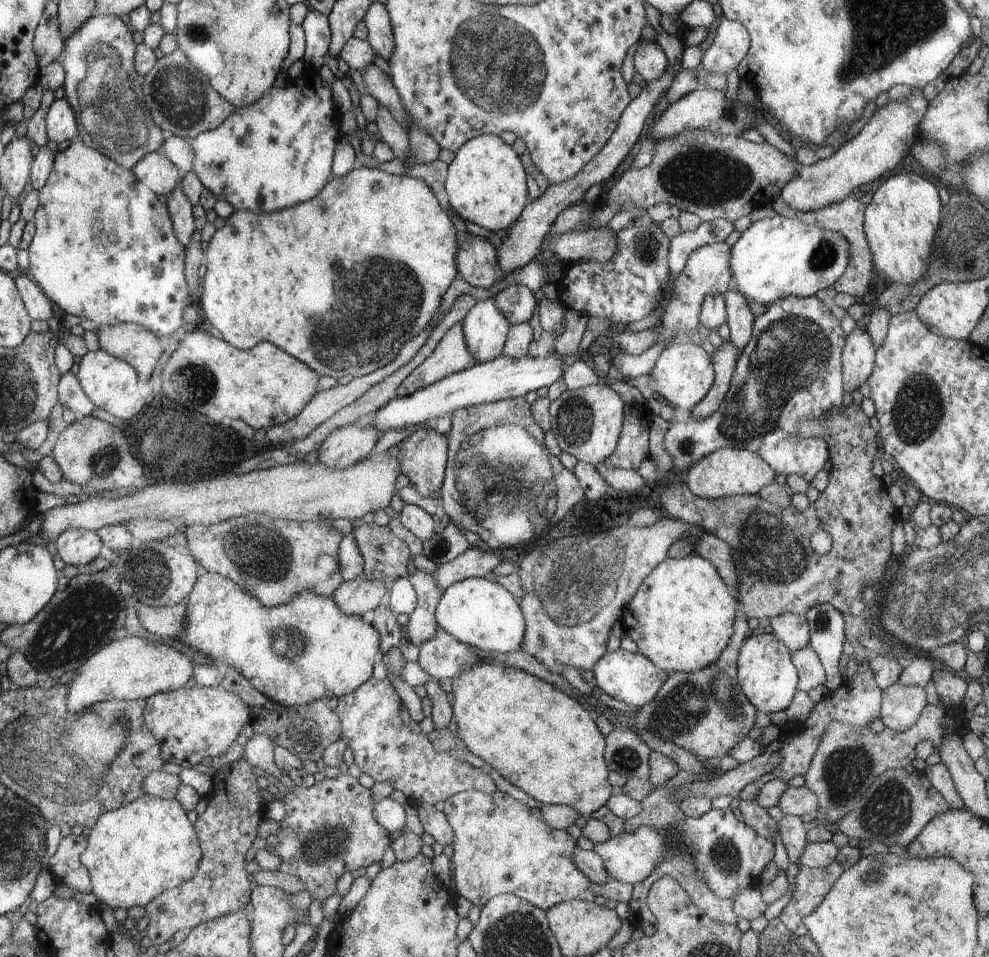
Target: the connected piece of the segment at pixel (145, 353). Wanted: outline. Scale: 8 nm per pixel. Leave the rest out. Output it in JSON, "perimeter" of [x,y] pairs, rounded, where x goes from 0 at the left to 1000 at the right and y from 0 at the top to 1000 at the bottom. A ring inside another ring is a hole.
{"perimeter":[[[138,338],[102,340],[96,348],[99,351],[100,364],[132,379],[150,403],[152,391],[156,389],[164,370],[160,349]]]}

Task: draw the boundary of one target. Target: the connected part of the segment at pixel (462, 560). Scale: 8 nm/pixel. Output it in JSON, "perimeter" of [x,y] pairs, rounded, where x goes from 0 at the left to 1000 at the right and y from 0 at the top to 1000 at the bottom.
{"perimeter":[[[479,572],[455,587],[443,589],[435,602],[439,602],[443,614],[449,619],[455,612],[475,603],[495,603],[497,596],[509,585],[499,577]]]}

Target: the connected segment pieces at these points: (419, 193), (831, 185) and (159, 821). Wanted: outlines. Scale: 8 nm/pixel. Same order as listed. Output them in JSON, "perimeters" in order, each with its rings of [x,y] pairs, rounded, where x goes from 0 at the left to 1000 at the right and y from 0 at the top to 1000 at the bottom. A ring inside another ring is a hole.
{"perimeters":[[[[361,172],[350,184],[336,186],[336,190],[331,190],[326,201],[305,213],[275,224],[240,219],[229,228],[226,236],[216,243],[206,264],[207,278],[204,285],[206,293],[204,293],[205,303],[200,310],[201,325],[207,339],[216,341],[230,358],[243,366],[253,366],[262,358],[271,356],[278,358],[280,363],[290,367],[303,378],[310,379],[324,394],[330,392],[342,396],[350,391],[365,394],[399,376],[404,362],[423,352],[427,343],[439,330],[439,326],[445,322],[449,305],[453,303],[453,299],[463,286],[461,284],[461,263],[463,263],[461,239],[458,230],[455,230],[453,224],[449,222],[443,205],[428,187],[417,186],[415,183],[395,183],[384,177]],[[364,334],[366,334],[366,362],[362,359]]],[[[923,93],[914,107],[901,103],[894,113],[887,113],[872,137],[857,148],[851,149],[839,165],[827,167],[821,172],[805,168],[808,181],[791,197],[793,211],[808,223],[832,218],[844,211],[851,211],[863,201],[863,196],[872,194],[874,190],[884,190],[892,182],[902,180],[926,148],[928,127],[932,127],[938,113],[940,107],[934,102],[932,93]]],[[[148,829],[131,840],[100,854],[89,874],[88,886],[82,892],[83,903],[89,908],[93,920],[93,934],[97,935],[99,943],[127,951],[132,947],[147,948],[167,930],[174,930],[198,915],[205,889],[200,882],[200,868],[196,867],[188,847],[185,839],[179,836],[164,835]]]]}

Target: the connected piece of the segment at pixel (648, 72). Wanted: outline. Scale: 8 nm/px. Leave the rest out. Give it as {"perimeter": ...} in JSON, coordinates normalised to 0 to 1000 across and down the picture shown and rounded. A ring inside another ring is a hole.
{"perimeter":[[[654,43],[645,48],[641,57],[641,71],[653,88],[667,82],[675,73],[675,68],[673,57],[663,43]]]}

